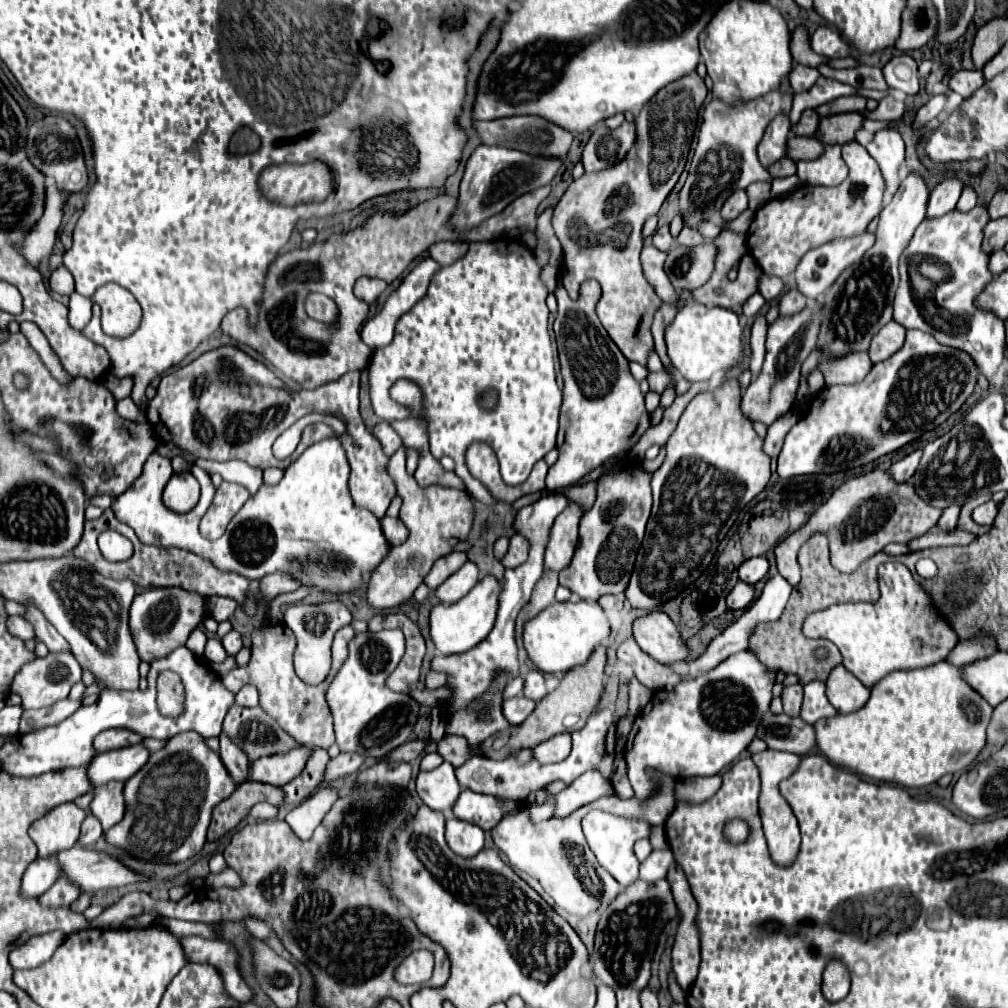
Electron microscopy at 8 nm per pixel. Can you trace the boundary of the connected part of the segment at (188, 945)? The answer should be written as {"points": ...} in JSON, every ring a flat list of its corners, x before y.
{"points":[[180,936,178,938,188,962,192,964,210,964,222,976,224,988,230,998,238,1002,250,1002,252,990,246,986,236,968,236,952,230,944,220,940,208,940,202,936]]}

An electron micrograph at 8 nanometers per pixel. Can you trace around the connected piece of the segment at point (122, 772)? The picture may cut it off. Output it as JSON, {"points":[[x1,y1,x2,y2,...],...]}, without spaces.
{"points":[[142,744,126,746,112,752,102,752,88,764,88,780,92,786,106,784,110,780,132,778,150,758,150,752]]}

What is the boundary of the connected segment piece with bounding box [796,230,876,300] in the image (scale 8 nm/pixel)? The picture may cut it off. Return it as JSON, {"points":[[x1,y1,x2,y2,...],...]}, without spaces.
{"points":[[864,230,858,236,850,236,850,238,836,238,832,242,826,242,824,246,812,248,808,250,808,254,802,256,800,264,796,266,796,274,798,274,798,282,796,286,800,286,800,290,804,292,804,296,808,298,820,298,824,294,824,290,828,290,832,286,832,282,836,282,836,278,850,266,854,264,868,248,872,248,876,242,876,234]]}

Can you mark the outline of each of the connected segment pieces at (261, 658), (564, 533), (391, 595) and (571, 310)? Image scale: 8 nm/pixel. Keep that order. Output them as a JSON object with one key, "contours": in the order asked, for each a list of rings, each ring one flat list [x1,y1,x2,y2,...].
{"contours":[[[276,624,276,626,270,626,266,630,256,628,256,632,252,636,250,662,246,666,236,668,236,670,228,672,226,676,222,676,222,682,234,694,246,684,256,686,258,694,260,694,260,708,268,716,276,718,276,722,280,722,280,726,284,726,284,730,294,740,298,740,300,744,330,748,334,744,334,730,332,730,332,716,330,716,328,704,324,702,324,690,328,688,328,682,332,682,332,678,338,674,340,666,346,662,348,642,352,638,354,638,352,626,344,626,342,630,336,632,331,647,332,666,328,677,322,684,308,686,294,672,292,658,294,658,294,650,296,650,296,638,294,638,292,630,288,630,288,626,284,626,284,624]],[[572,502,556,518,548,546,546,546,546,554,544,554,544,568,546,570,560,572,570,564,572,554,578,544,578,524,580,524,582,514,584,514,582,506]],[[400,448,388,464,388,472,396,482,398,496,404,500,400,508,400,520,410,530,410,536,404,544,394,546,388,558,374,570,370,584,368,584,368,602,374,608,394,608,408,602,414,596,414,590,422,584,426,574,430,572,432,564,450,554,458,542,464,542,470,534,474,522,475,509,466,492,456,488,440,488,430,486,422,488,406,472,406,454]],[[590,282,590,296,582,296,580,300,556,296,558,314,554,320,554,334,560,354,560,372,564,378,564,400,560,408,556,446,560,454,558,462,548,470,548,490,578,482,608,458,630,450,650,428,644,396,628,370,628,360,612,342,594,312,598,294,600,286]]]}

